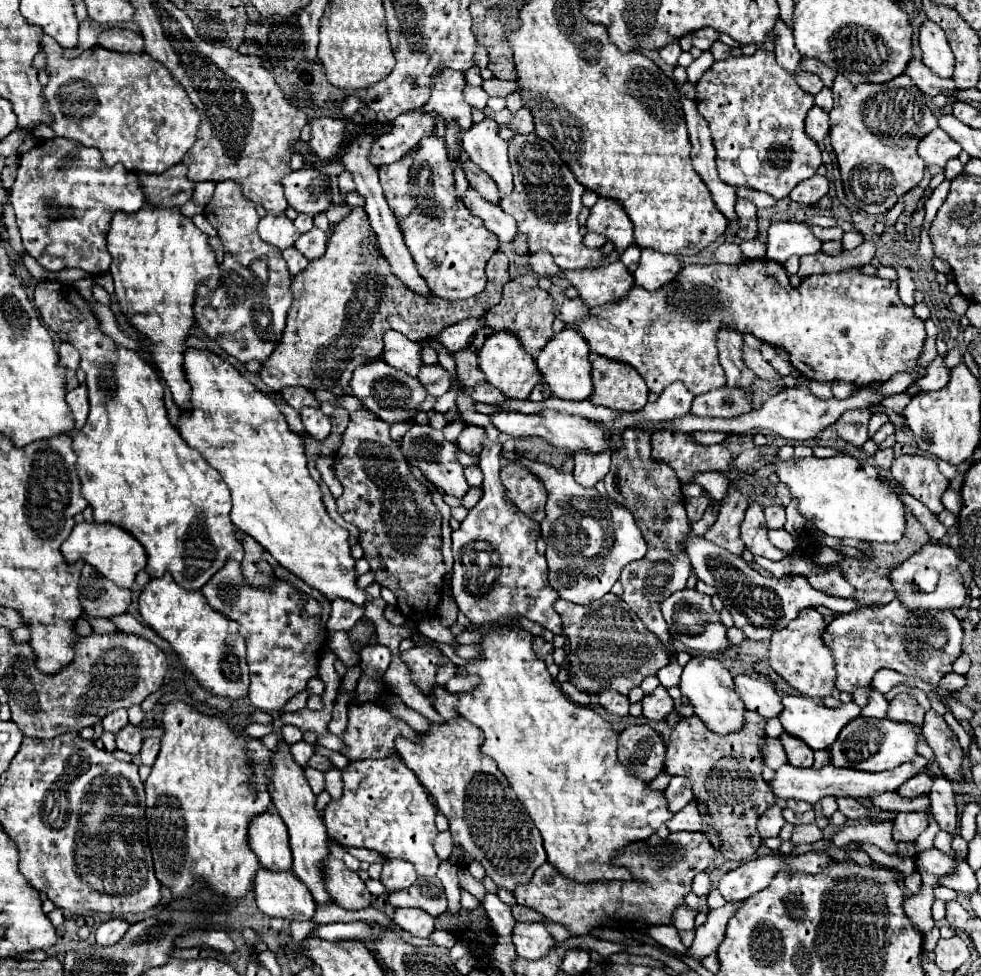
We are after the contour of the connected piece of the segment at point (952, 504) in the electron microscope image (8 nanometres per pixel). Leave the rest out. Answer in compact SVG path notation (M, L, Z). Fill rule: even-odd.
M947 488L945 490L945 494L943 494L943 506L945 506L945 510L949 510L949 512L953 512L953 514L957 514L959 512L959 508L961 508L961 504L959 504L959 496L951 490L951 488Z

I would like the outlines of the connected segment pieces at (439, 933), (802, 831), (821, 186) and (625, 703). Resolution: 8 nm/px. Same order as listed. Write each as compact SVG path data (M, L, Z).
M435 930L433 932L433 938L435 938L435 944L437 946L443 946L443 948L451 949L455 946L457 938L451 934L451 932L445 932L445 930Z
M801 824L801 826L793 828L791 842L795 846L801 846L801 844L813 844L821 838L823 838L823 832L817 828L817 824Z
M811 176L803 182L799 182L793 190L791 190L791 200L793 202L801 202L801 204L807 204L807 206L813 206L817 204L829 190L829 180L825 176Z
M605 690L605 692L599 694L599 706L603 706L611 714L617 714L621 718L627 718L629 716L631 702L629 702L627 696L623 696L623 694L615 692L615 690Z

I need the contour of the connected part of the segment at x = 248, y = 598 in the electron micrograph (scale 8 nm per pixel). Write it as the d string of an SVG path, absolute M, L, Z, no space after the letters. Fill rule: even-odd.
M227 560L227 564L201 588L207 604L215 608L215 612L223 612L223 616L235 620L239 624L239 634L247 642L247 664L251 674L251 692L249 700L257 708L265 712L279 712L295 694L307 688L307 682L317 676L321 652L327 648L327 634L323 636L321 630L325 628L317 618L303 618L305 594L289 582L277 580L269 588L255 588L243 580L241 564L235 560Z

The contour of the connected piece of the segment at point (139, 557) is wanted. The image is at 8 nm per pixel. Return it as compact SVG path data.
M97 522L77 524L69 534L69 538L61 544L61 554L69 564L75 564L81 558L83 562L91 564L103 578L127 590L133 586L137 572L147 566L147 556L143 552L143 546L135 542L135 538L129 536L129 532L113 524L97 524Z

